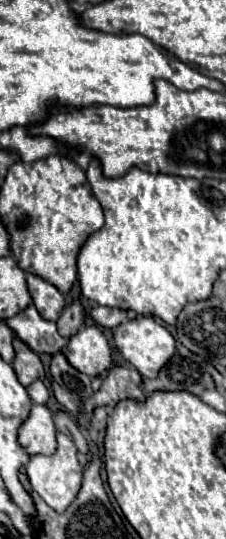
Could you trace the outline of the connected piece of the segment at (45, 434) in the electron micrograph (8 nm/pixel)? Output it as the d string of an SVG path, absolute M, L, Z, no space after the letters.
M33 405L31 415L19 427L17 441L29 457L39 455L39 453L53 455L57 449L53 413L45 405Z

